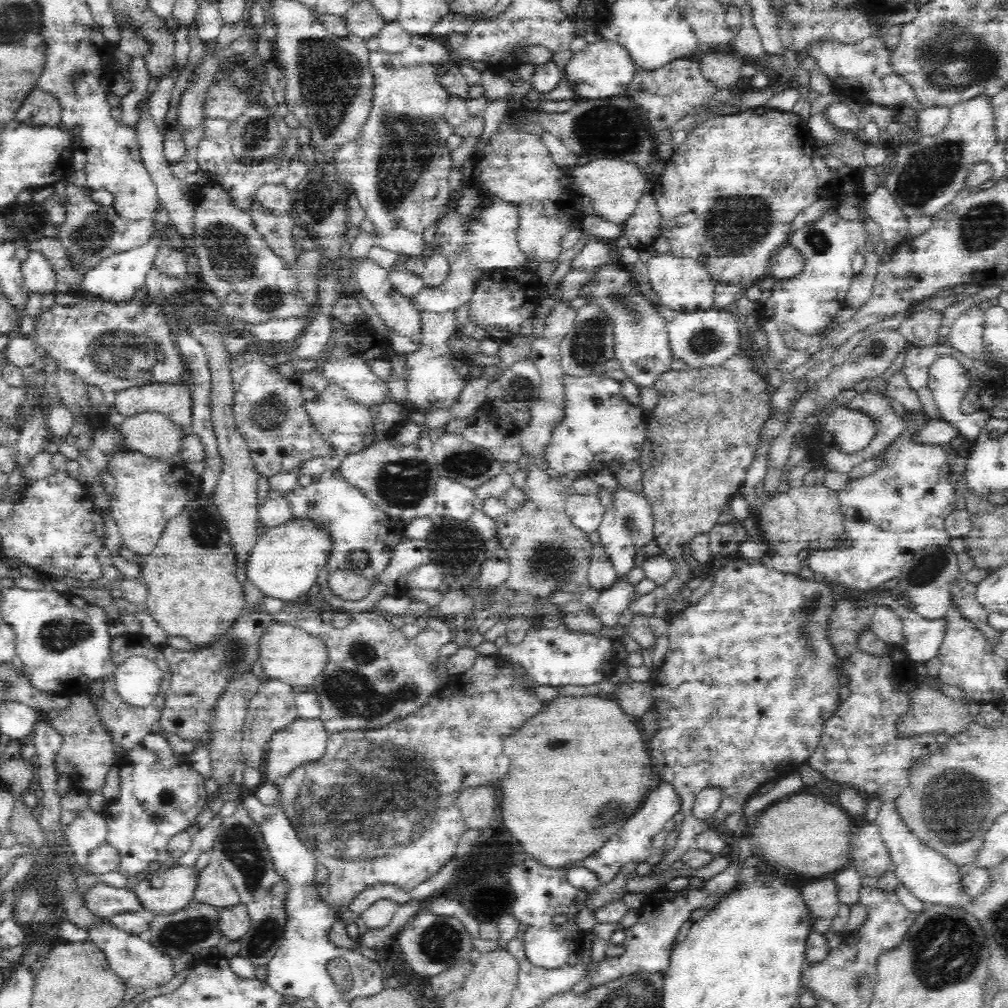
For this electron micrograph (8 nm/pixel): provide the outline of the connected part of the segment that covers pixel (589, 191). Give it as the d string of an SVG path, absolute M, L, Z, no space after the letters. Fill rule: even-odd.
M594 159L583 165L576 164L570 169L573 175L573 188L590 197L595 215L621 226L634 214L650 177L648 172L640 170L634 163L620 159Z

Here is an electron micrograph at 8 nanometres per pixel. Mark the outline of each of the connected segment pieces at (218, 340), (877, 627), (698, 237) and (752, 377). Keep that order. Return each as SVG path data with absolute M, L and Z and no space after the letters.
M206 319L201 320L195 327L191 328L190 335L204 347L206 359L208 359L209 369L211 372L211 406L213 430L217 439L217 448L219 456L223 461L223 470L220 475L217 487L213 492L212 501L217 506L221 514L222 521L226 526L232 548L234 548L236 573L238 582L242 585L244 593L244 611L255 611L256 606L262 604L265 594L257 588L250 580L247 580L245 566L250 558L251 550L259 540L259 504L256 498L257 484L256 480L259 473L250 457L250 450L242 435L238 433L235 426L232 406L234 406L234 384L231 376L231 361L222 344L222 328L208 323Z
M876 604L872 610L868 627L885 644L904 645L902 619L891 606Z
M768 105L755 106L748 110L738 109L738 112L733 115L709 117L698 122L694 128L686 130L686 139L675 148L673 155L665 161L663 172L654 178L652 196L661 214L660 234L670 241L669 252L674 256L694 259L697 259L700 254L706 254L708 259L703 265L715 283L737 284L743 289L756 285L768 275L771 259L783 247L782 244L788 241L790 222L796 218L796 214L800 214L819 198L817 192L821 186L819 186L819 178L812 162L814 155L815 139L806 128L806 121L802 120L800 114L798 116L792 111L787 113L786 110L776 110Z
M748 355L733 356L729 361L713 367L692 367L689 370L669 370L653 383L659 400L656 407L646 412L646 435L652 443L654 460L652 467L643 472L643 494L653 514L655 541L662 554L671 558L675 571L672 578L662 584L664 597L669 597L676 588L685 587L690 581L692 568L682 557L682 546L689 546L690 540L714 529L722 514L722 507L739 491L750 466L756 462L760 448L769 446L770 440L761 438L766 422L770 422L776 411L772 407L771 389L762 375L754 372Z

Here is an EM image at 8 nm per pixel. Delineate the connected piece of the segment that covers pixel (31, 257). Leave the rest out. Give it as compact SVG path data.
M38 249L30 251L28 257L21 262L20 276L26 299L32 294L44 296L55 291L54 270L50 267L50 262L46 261L45 255Z

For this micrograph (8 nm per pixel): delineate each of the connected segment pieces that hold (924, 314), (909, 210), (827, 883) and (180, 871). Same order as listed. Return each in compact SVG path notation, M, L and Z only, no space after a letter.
M916 309L908 318L902 318L898 330L909 344L915 346L934 346L942 339L938 334L941 324L939 312L930 309Z
M978 95L966 102L958 103L950 108L949 122L944 130L936 136L927 138L918 136L913 142L902 142L896 138L890 145L893 147L894 171L880 177L880 187L885 187L894 197L902 212L908 216L914 214L936 214L944 206L950 204L958 192L965 188L964 180L977 164L987 162L989 152L997 143L997 128L992 96Z
M832 875L824 876L804 886L802 893L811 918L814 919L814 929L820 934L827 934L832 930L832 922L841 904L838 899L838 884Z
M194 867L169 868L168 870L156 871L146 880L142 880L138 886L134 886L132 892L141 902L142 913L147 917L166 916L183 911L193 901L193 895L197 886L199 872Z

